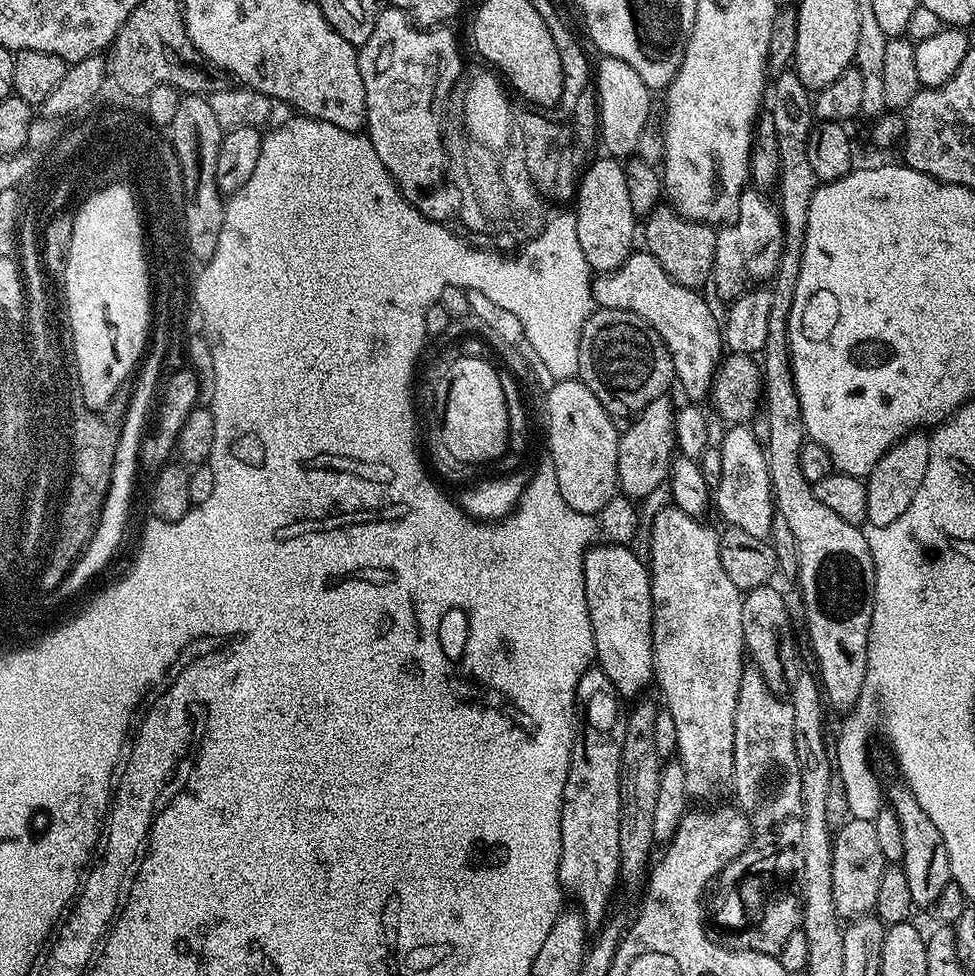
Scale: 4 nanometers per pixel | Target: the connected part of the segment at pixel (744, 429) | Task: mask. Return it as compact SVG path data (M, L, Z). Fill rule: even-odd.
M745 424L729 425L718 447L722 454L722 479L714 490L714 504L718 506L729 527L744 530L751 537L765 539L770 532L775 512L769 478L768 457L763 445L756 440L751 427Z

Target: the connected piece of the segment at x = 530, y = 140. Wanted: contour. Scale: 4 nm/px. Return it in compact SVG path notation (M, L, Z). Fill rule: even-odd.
M595 91L584 92L574 106L574 114L565 120L554 120L540 110L528 110L516 116L516 128L520 131L520 144L524 147L522 159L528 177L541 196L552 200L571 201L580 187L581 175L593 155L592 147L598 144L600 113Z

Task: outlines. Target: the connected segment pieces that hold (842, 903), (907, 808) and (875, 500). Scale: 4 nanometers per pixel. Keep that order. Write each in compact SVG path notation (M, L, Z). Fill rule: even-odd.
M850 818L835 831L832 836L832 893L841 921L851 922L875 909L885 867L886 861L878 846L878 834L872 821Z
M902 782L886 790L886 800L898 816L898 822L902 825L902 843L904 845L904 858L902 867L906 874L906 883L910 885L910 898L917 909L931 909L938 902L938 894L946 890L946 886L953 883L950 870L950 854L946 850L946 842L942 842L942 833L938 826L934 826L927 817L918 800Z
M909 434L904 436L878 462L866 477L867 523L874 528L885 528L894 522L894 518L906 514L910 510L910 502L914 502L914 494L918 494L918 486L922 486L922 478L926 478L926 466L930 466L930 450L932 441L924 434Z

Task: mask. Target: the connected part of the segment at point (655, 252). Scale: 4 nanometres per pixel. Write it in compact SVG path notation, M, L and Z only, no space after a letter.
M661 206L649 212L643 221L642 244L644 240L643 247L652 253L652 257L660 263L662 270L666 270L666 274L670 274L670 278L674 278L674 282L700 290L712 279L716 233L717 229L707 222L687 220L675 208Z

